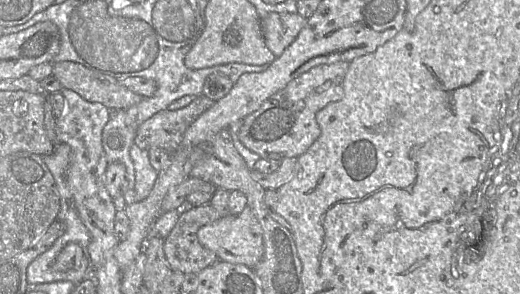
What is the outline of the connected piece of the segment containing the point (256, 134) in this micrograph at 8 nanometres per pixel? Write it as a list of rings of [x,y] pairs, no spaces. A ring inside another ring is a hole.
[[[349,63],[318,65],[291,80],[285,88],[242,120],[238,130],[241,143],[262,159],[282,161],[304,154],[321,135],[316,114],[329,103],[339,101],[344,96],[343,81]]]

